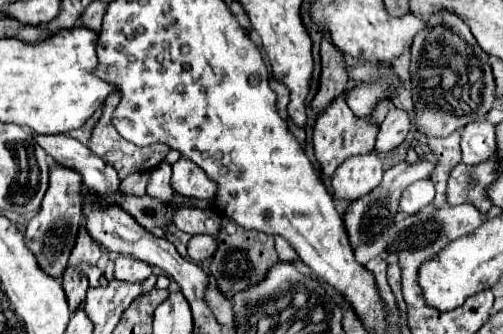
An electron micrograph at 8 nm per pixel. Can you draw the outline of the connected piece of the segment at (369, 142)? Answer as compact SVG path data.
M345 95L337 97L319 117L313 129L313 149L315 149L315 157L321 165L321 173L327 179L331 179L331 175L335 173L335 169L349 157L353 155L365 155L365 153L373 153L375 149L375 135L377 135L377 127L371 125L369 119L355 119L351 109L345 105Z

